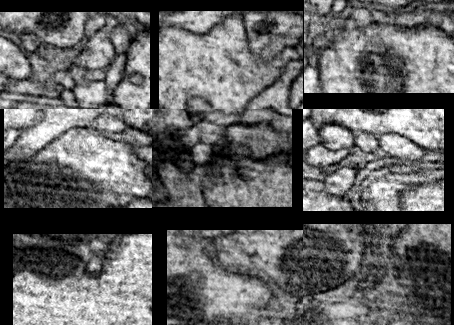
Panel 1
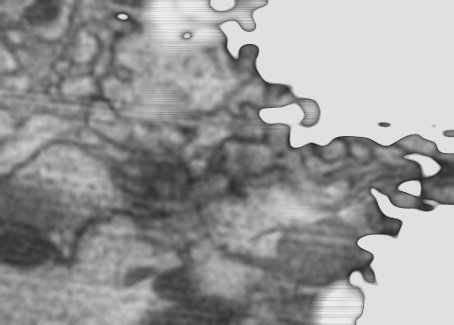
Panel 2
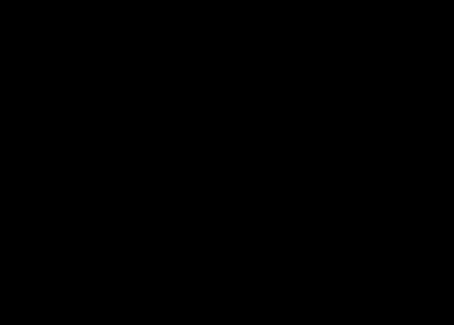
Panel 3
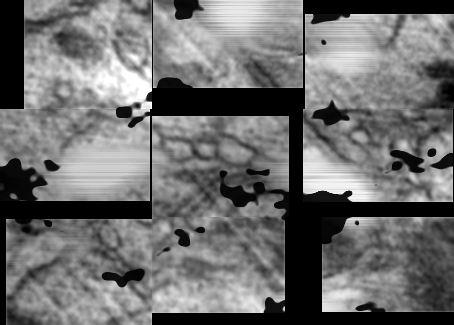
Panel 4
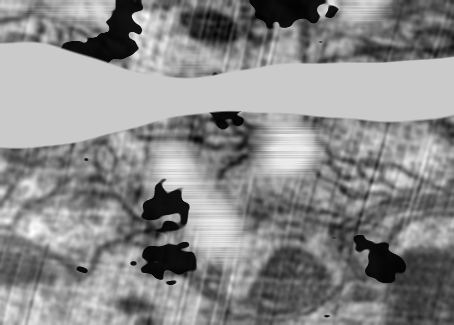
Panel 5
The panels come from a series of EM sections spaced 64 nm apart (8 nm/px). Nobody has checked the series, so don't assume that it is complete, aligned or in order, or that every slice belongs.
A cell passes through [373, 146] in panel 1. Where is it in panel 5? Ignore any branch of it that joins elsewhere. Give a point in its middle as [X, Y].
[371, 172]

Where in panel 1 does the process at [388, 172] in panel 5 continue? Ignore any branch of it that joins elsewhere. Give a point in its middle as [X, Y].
[398, 147]

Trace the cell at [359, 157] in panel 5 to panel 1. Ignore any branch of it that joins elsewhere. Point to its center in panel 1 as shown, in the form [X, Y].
[420, 76]

